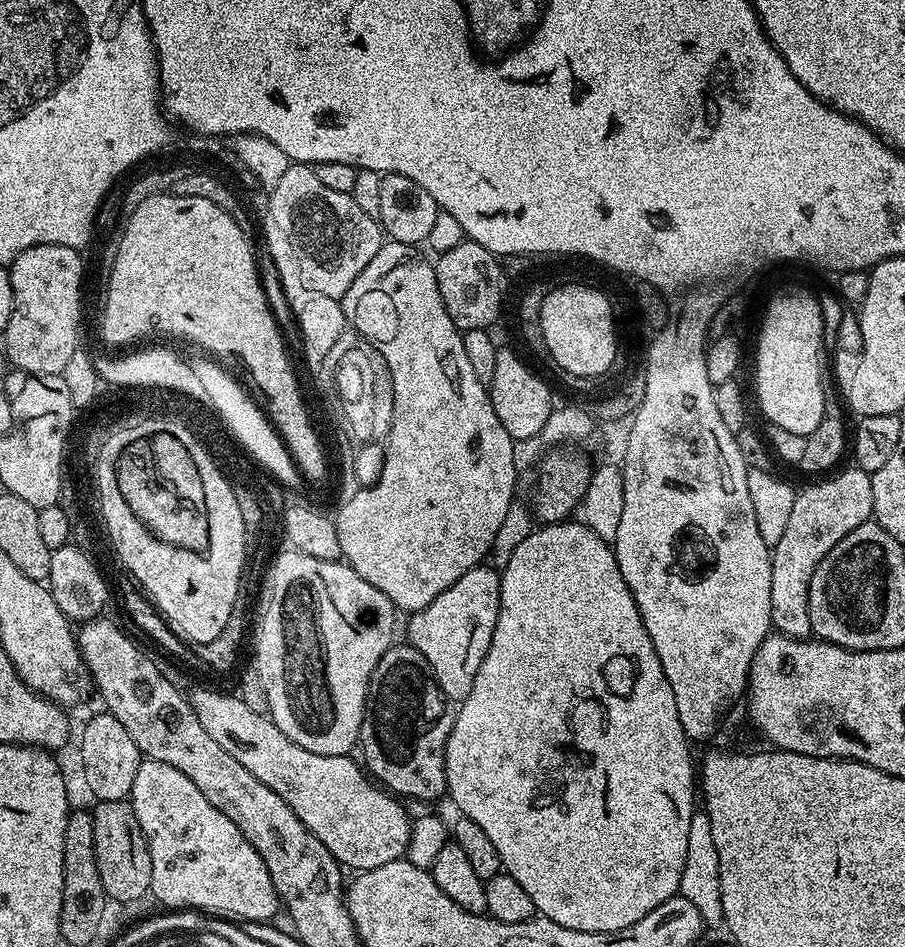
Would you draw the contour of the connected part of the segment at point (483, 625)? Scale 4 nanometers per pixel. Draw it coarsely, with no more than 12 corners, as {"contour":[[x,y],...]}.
{"contour":[[466,570],[407,617],[407,643],[449,701],[490,650],[500,572]]}

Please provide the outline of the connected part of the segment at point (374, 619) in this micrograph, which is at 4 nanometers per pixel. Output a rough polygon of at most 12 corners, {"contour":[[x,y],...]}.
{"contour":[[348,563],[268,572],[254,667],[314,754],[357,747],[398,610]]}

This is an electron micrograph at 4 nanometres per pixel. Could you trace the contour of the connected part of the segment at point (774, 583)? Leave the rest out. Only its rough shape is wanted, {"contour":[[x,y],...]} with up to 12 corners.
{"contour":[[849,466],[800,488],[771,545],[770,614],[807,640],[814,570],[873,519],[872,478]]}

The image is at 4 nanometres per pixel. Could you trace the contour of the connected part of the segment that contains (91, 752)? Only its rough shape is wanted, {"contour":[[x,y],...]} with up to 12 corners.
{"contour":[[106,710],[80,732],[97,801],[131,797],[142,757]]}

